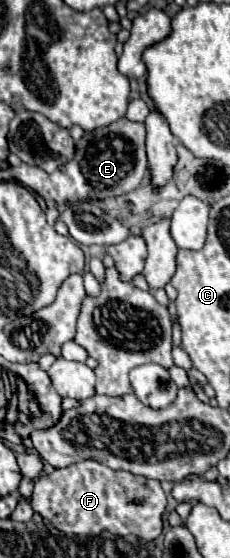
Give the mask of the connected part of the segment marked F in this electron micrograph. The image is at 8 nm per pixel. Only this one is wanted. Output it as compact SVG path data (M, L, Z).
M84 460L40 476L34 484L30 504L36 514L66 534L98 536L108 530L116 536L134 534L142 540L154 540L162 534L166 494L158 480L110 470L96 460Z

